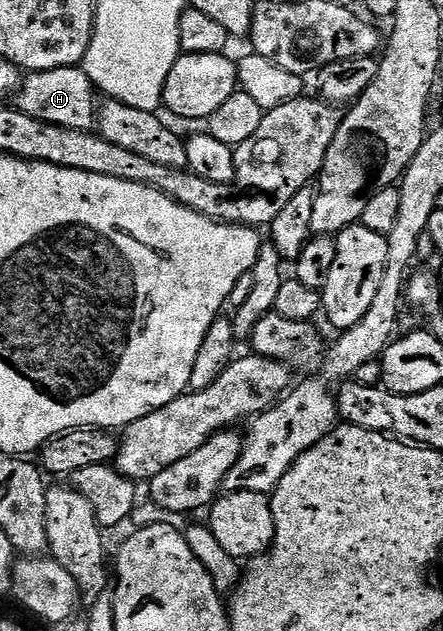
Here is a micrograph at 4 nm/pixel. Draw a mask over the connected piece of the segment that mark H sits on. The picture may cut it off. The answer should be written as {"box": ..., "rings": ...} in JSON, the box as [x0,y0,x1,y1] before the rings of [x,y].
{"box":[16,68,96,132],"rings":[[[57,68],[43,72],[31,72],[21,81],[16,93],[16,107],[40,122],[52,122],[56,126],[68,126],[81,132],[91,131],[96,124],[96,89],[88,74],[81,68]]]}

